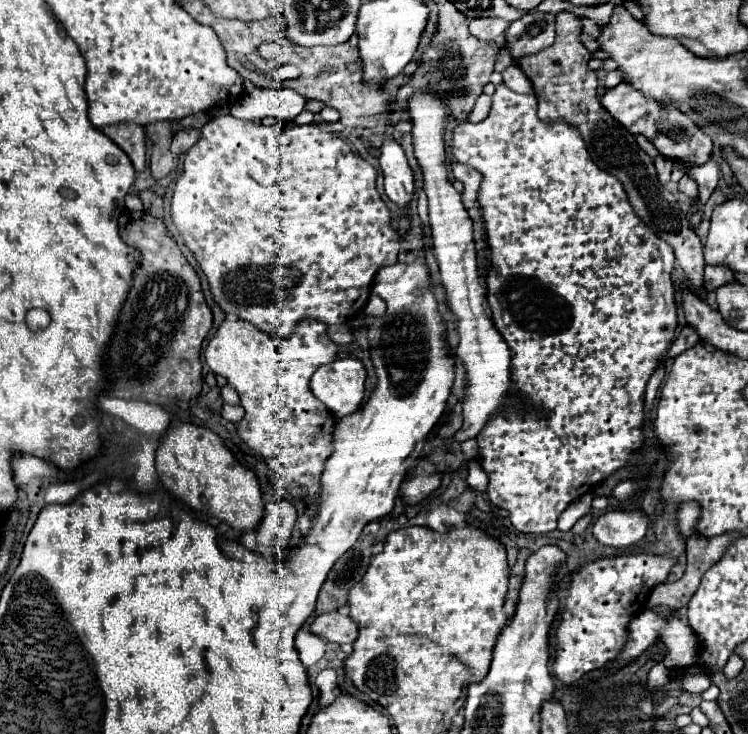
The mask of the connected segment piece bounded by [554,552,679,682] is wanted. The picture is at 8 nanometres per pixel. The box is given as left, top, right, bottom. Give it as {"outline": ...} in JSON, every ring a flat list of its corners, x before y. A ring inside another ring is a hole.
{"outline":[[649,552,628,556,616,556,602,558,590,564,582,564,576,574,572,574,570,590,566,596,564,614,560,620,560,626,556,628,556,658,554,658,554,676,562,682,576,682,586,672,602,668,606,662,614,660,616,654,622,650,626,642,626,626,632,616,640,614,646,608,648,594,654,586,666,582,673,565,679,563,679,559,670,559,664,555,655,555]]}

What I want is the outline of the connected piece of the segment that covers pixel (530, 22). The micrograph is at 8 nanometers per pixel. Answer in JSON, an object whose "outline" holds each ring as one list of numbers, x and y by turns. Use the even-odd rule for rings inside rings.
{"outline":[[530,12,512,22,504,34,512,58,520,58,524,54,534,54,542,48,548,48,554,42,554,22,554,14,542,12]]}

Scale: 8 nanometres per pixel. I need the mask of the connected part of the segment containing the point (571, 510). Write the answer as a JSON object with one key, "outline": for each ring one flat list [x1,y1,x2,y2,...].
{"outline":[[584,494,580,496,578,500,574,500,564,512,562,516,558,518,558,530,560,532,566,532,570,530,582,516,586,516,592,508,590,508,590,502,592,502,592,494]]}

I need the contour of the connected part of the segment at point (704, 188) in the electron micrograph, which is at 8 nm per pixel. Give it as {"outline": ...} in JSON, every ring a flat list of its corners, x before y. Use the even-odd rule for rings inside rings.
{"outline":[[710,160,702,166,686,166,686,164,680,164,684,166,686,174,696,180,696,184,700,186,700,202,706,204,706,200,710,198,710,194,714,192,714,188,718,186,718,180,720,180,720,166,716,160]]}

